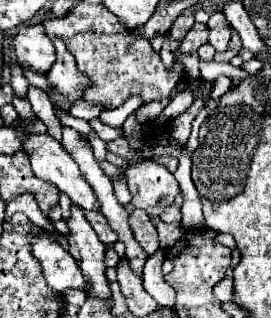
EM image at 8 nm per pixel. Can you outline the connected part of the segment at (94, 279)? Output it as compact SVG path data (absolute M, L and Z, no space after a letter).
M72 205L70 217L66 221L70 235L68 235L68 253L76 259L78 267L82 269L84 277L90 279L92 287L88 291L88 299L110 299L110 283L106 281L106 265L104 265L104 243L94 233L92 225L86 221L84 213Z

